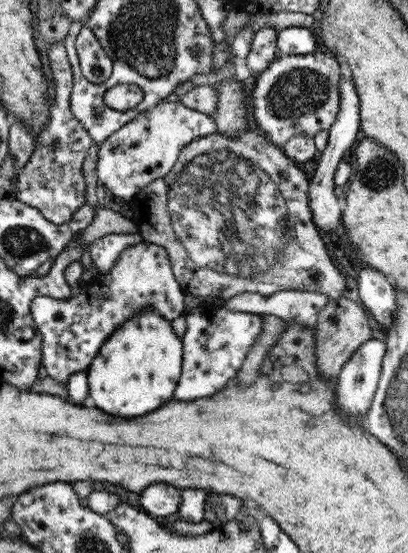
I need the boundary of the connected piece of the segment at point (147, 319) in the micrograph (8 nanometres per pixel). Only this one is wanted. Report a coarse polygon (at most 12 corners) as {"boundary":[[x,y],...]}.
{"boundary":[[143,308],[86,369],[106,414],[144,416],[170,400],[183,342]]}

